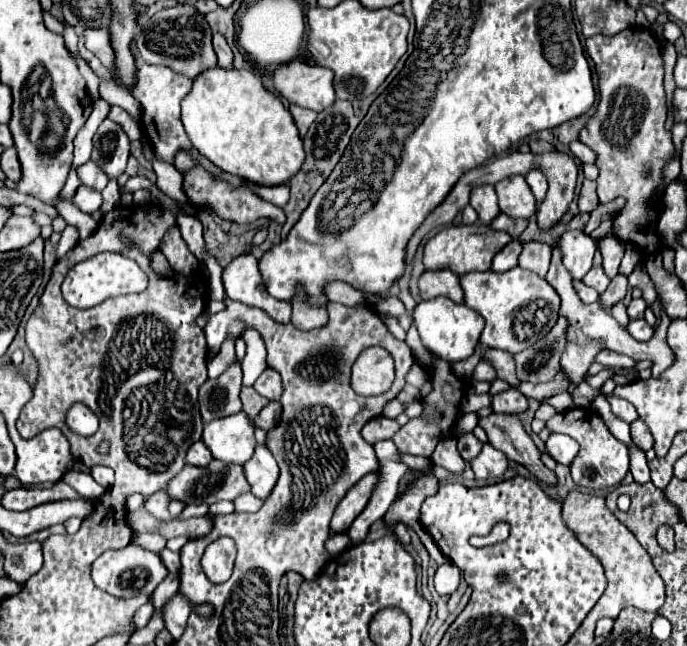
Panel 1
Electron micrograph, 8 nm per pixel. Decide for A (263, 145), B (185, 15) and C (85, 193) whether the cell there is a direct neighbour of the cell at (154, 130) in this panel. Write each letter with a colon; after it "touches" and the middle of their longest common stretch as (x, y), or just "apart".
A: touches (180, 116)
B: touches (170, 68)
C: apart

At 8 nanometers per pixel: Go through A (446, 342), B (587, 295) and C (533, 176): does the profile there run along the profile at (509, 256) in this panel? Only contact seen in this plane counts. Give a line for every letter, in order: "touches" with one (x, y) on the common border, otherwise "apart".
A: apart
B: apart
C: apart

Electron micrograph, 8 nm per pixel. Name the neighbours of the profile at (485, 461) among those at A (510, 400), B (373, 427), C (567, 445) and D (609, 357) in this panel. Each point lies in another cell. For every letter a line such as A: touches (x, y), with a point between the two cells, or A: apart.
A: apart
B: apart
C: apart
D: apart

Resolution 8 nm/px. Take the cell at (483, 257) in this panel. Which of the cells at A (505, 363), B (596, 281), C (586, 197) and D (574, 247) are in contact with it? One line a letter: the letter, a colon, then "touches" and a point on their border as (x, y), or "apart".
A: apart
B: apart
C: apart
D: apart

